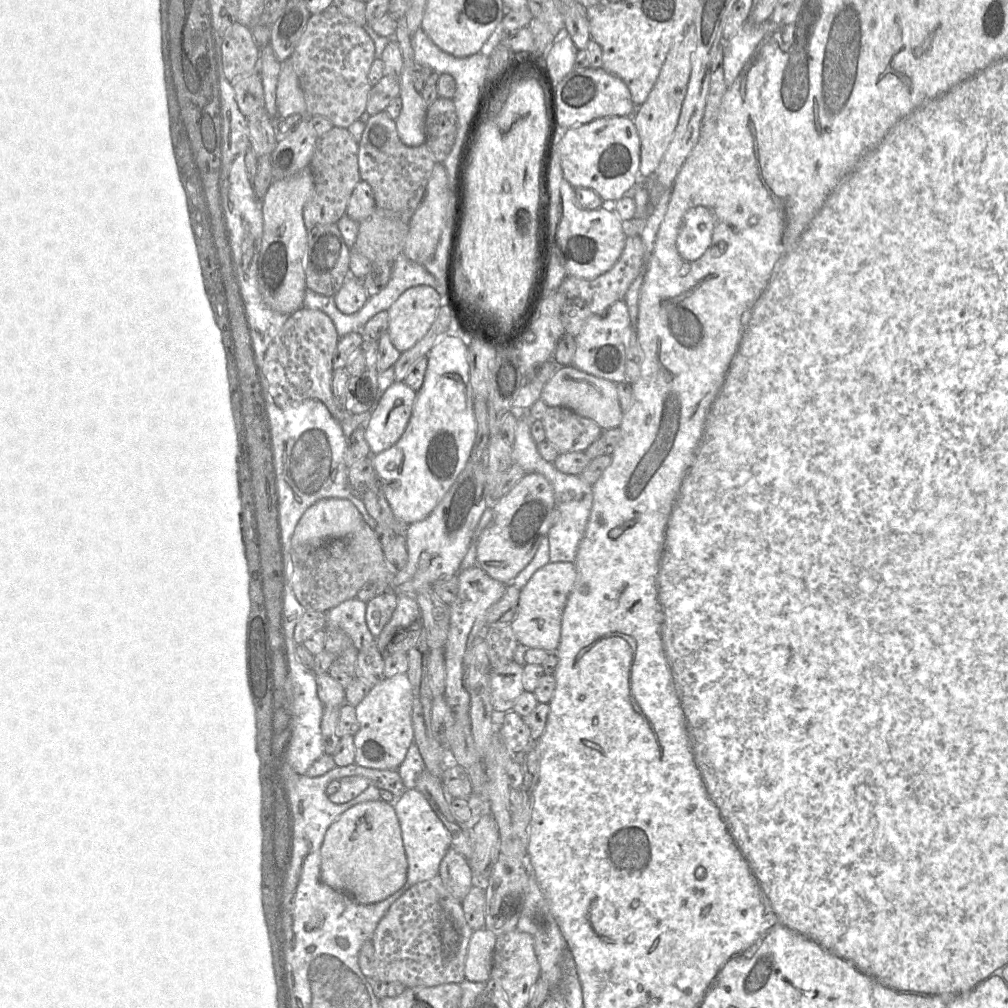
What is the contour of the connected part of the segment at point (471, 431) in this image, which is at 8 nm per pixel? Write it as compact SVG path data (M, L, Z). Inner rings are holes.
M446 334L441 337L431 348L427 354L428 366L424 377L424 383L421 389L417 392L416 401L413 406L412 415L405 432L401 438L391 448L380 452L378 454L372 454L372 462L377 473L377 477L382 481L383 491L385 493L386 500L388 501L395 517L405 525L411 525L415 522L420 522L427 518L432 511L436 508L439 502L444 498L449 491L457 477L464 470L466 464L469 462L472 456L473 445L476 437L476 420L474 414L474 396L473 390L469 379L469 363L468 363L468 350L464 341L453 334Z

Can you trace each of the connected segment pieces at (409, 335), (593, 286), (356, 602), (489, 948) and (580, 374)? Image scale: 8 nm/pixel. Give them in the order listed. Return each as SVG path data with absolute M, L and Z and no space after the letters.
M428 285L404 291L388 309L388 333L399 352L413 347L429 330L441 305L438 292Z
M627 236L620 258L608 271L593 279L567 276L557 289L564 295L561 320L565 335L577 337L590 317L605 314L613 303L623 299L629 286L641 271L643 258L644 244L641 236Z
M357 597L330 609L325 616L326 628L337 628L347 634L359 651L376 643L366 623L366 603Z
M487 929L473 931L465 959L464 975L470 982L487 982L491 977L496 936Z
M573 365L559 366L545 384L541 399L549 406L563 406L575 413L593 420L602 430L620 427L623 412L620 407L617 384L586 372Z

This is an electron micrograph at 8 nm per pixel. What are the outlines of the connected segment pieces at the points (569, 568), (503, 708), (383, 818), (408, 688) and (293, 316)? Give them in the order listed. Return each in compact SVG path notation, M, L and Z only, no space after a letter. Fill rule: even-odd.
M549 562L534 573L521 589L516 615L511 622L519 644L528 649L555 652L560 644L563 612L577 580L576 562Z
M515 661L491 671L492 705L497 714L506 714L513 710L515 702L524 691L523 671L524 666Z
M384 801L358 803L327 829L321 846L321 880L359 903L377 903L398 892L407 880L407 857L394 807Z
M406 673L385 678L370 688L367 696L355 707L358 722L358 730L353 735L355 764L397 771L414 741L413 703L414 689Z
M300 307L288 315L266 351L264 393L269 393L280 408L295 406L308 399L319 400L341 424L350 413L335 400L332 392L333 356L339 338L333 321L320 310Z

